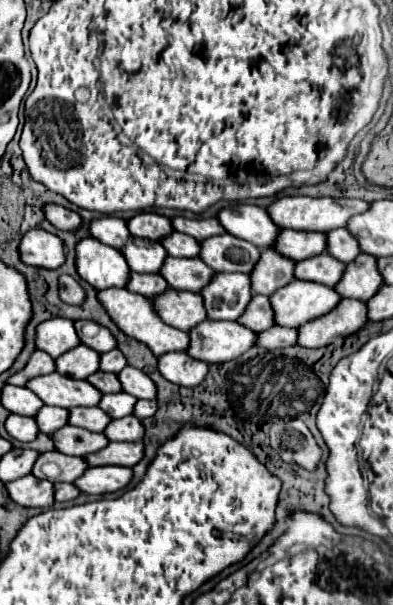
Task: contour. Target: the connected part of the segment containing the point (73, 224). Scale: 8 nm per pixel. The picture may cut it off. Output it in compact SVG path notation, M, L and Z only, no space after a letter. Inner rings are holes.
M46 205L46 219L56 227L56 229L62 229L62 231L76 231L84 225L82 217L74 211L68 211L64 207L58 207L58 205Z

